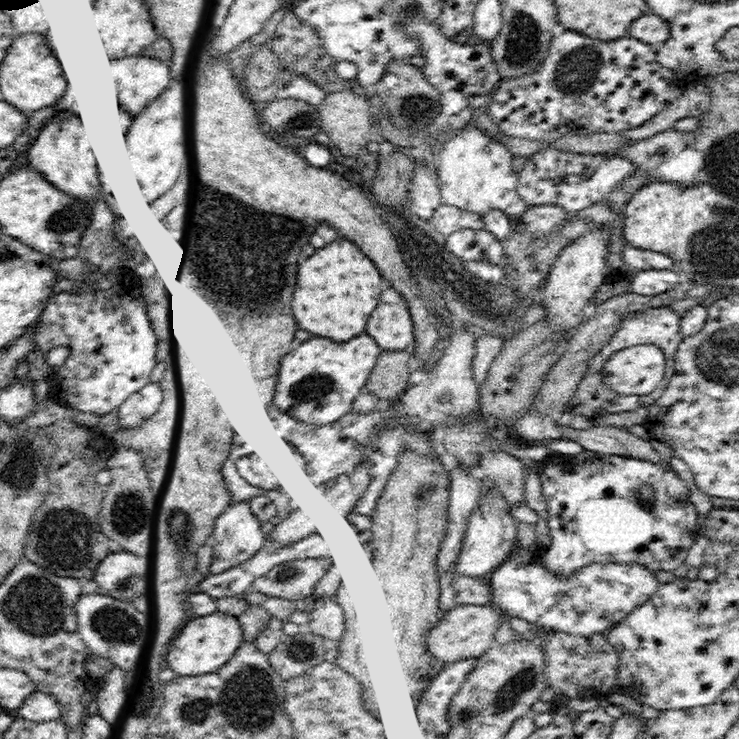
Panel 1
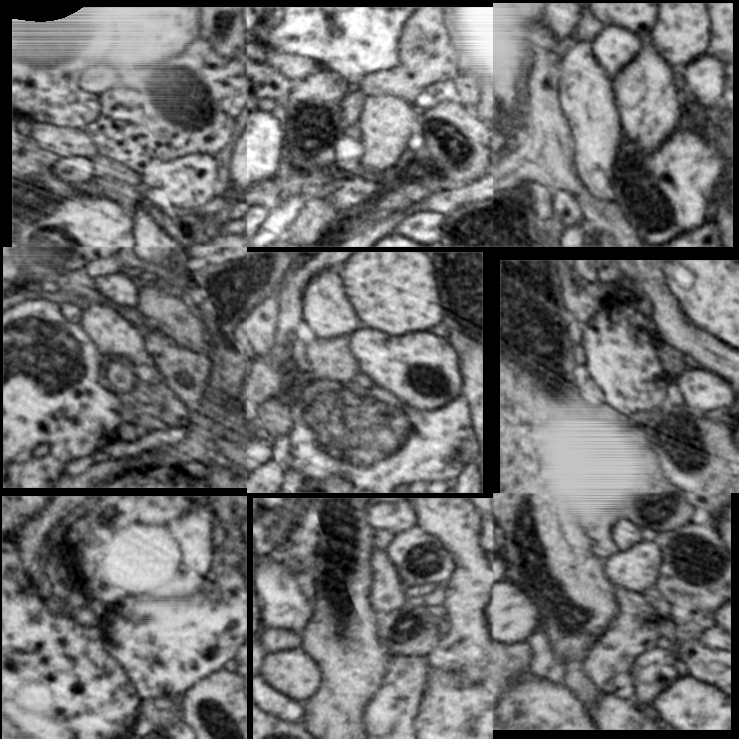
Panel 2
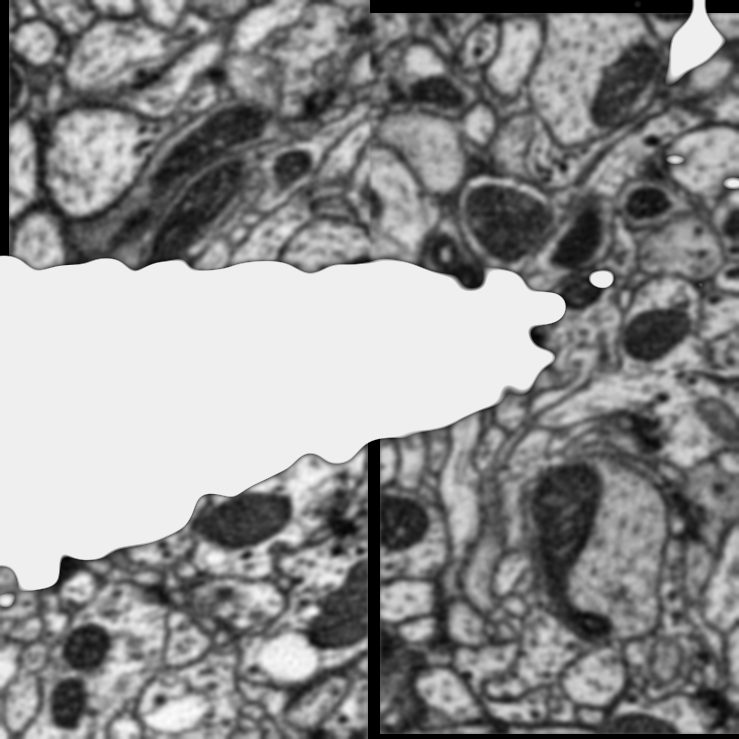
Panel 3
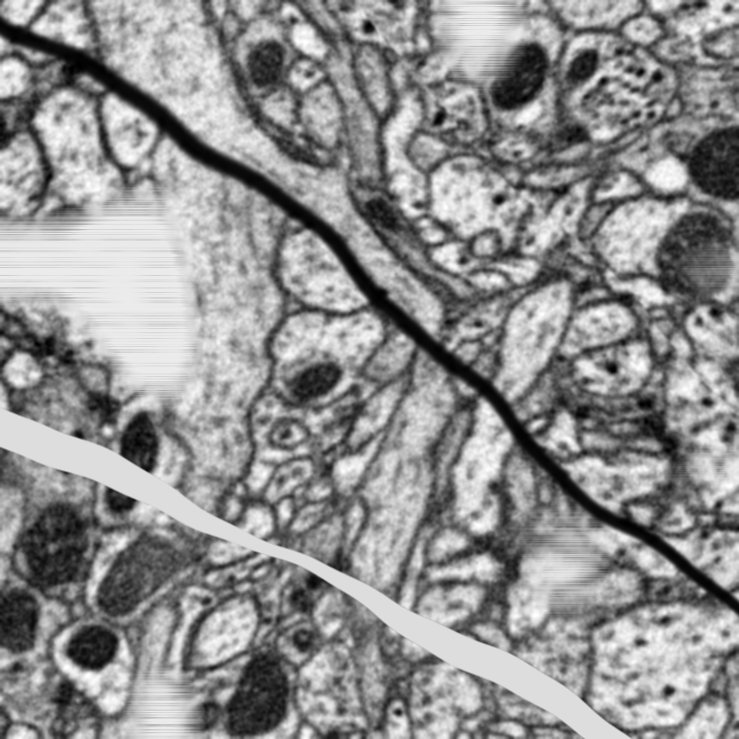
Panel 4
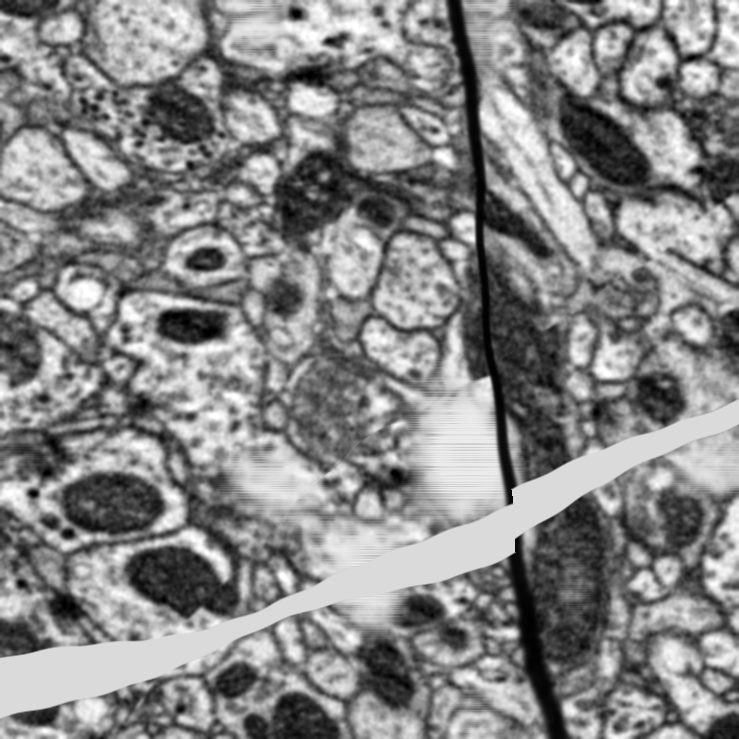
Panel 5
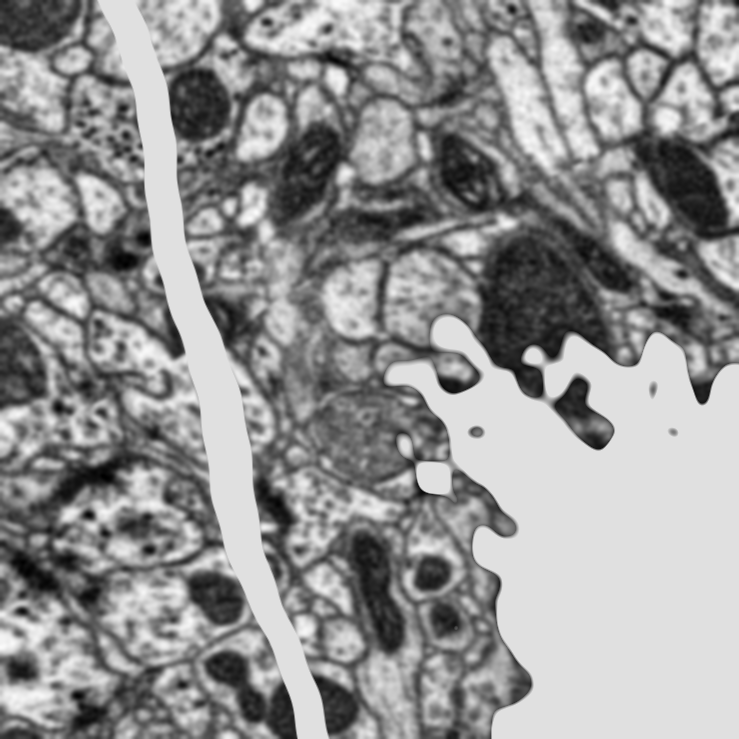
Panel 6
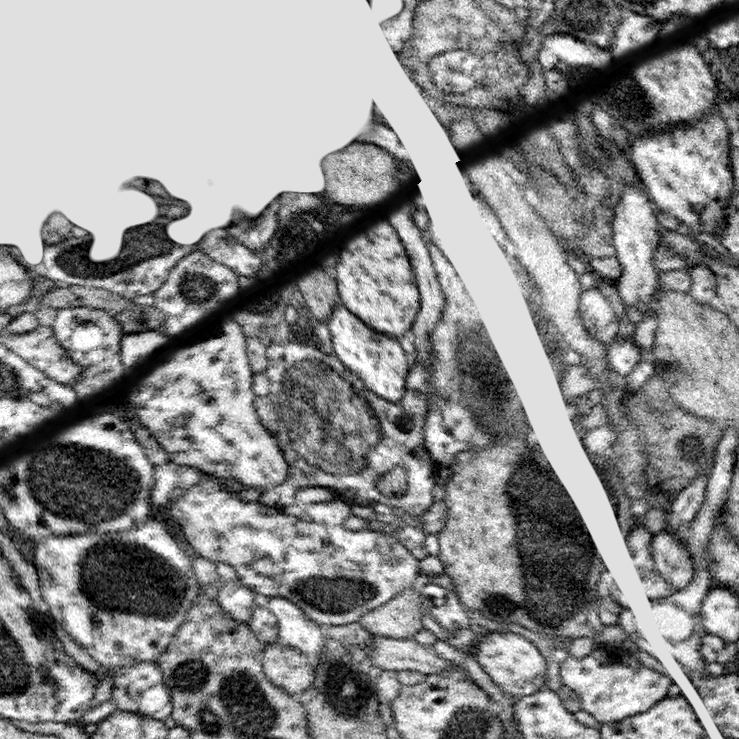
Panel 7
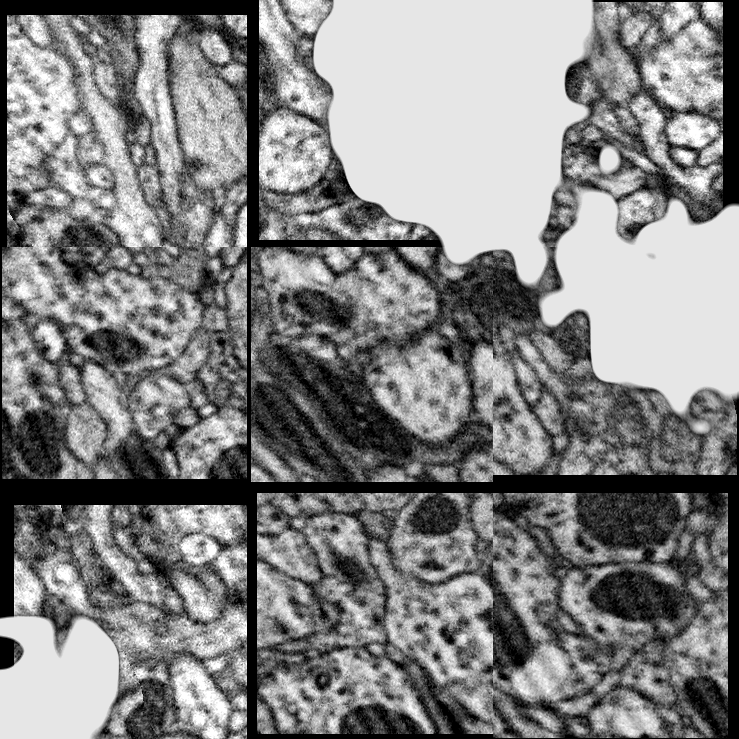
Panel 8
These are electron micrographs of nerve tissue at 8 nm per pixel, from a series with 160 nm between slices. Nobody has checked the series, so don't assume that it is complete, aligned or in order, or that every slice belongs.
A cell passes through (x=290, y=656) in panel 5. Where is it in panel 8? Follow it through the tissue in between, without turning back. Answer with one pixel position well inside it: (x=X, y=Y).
(x=50, y=338)

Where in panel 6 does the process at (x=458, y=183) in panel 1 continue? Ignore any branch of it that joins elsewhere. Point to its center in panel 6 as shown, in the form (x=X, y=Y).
(x=264, y=128)

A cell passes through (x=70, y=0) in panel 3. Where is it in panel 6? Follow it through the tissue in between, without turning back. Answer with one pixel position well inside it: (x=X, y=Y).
(x=681, y=118)

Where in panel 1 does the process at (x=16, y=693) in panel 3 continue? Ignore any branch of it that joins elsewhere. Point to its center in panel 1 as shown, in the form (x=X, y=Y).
(x=465, y=633)

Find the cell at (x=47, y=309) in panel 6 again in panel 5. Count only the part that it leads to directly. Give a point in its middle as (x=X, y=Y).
(x=44, y=310)

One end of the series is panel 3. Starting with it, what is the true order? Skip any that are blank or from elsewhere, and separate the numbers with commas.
3, 8, 7, 5, 6, 2, 1, 4

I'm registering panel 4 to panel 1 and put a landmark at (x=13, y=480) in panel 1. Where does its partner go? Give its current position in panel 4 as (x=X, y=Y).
(x=10, y=471)

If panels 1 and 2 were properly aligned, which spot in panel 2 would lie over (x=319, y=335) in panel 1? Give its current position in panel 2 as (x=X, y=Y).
(x=420, y=331)

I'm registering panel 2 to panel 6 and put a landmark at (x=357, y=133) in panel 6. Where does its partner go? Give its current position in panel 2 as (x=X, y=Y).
(x=350, y=130)

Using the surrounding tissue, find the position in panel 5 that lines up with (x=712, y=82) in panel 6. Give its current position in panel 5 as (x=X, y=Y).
(x=676, y=68)

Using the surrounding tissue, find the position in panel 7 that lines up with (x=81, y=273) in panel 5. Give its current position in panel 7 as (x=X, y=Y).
(x=85, y=317)

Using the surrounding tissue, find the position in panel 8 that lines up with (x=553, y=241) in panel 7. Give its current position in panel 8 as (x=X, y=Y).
(x=76, y=31)

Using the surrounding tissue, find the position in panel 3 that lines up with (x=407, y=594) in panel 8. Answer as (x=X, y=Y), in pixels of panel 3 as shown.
(x=586, y=359)

